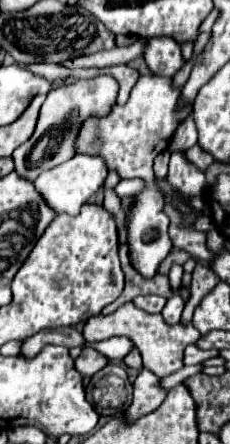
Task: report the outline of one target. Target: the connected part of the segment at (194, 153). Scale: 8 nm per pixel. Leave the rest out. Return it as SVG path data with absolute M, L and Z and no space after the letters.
M199 145L189 147L189 151L185 151L185 155L187 155L187 157L189 157L189 161L191 161L191 163L195 163L201 171L205 171L205 169L207 169L207 165L213 161L211 153L205 153Z

